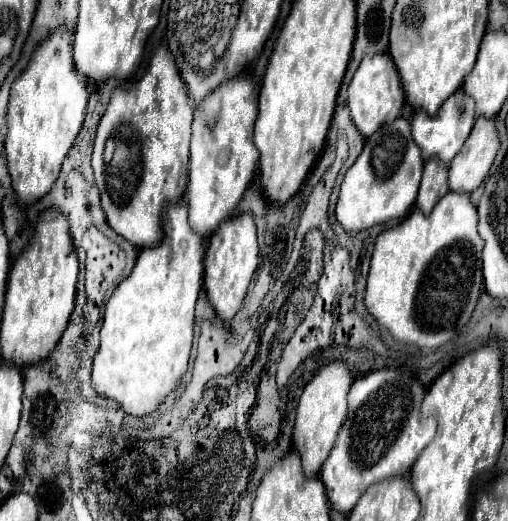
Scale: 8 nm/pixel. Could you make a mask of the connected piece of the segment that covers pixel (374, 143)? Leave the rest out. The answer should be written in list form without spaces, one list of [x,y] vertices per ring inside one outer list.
[[[399,116],[397,120],[393,120],[393,124],[385,124],[365,140],[363,152],[347,170],[335,210],[337,222],[343,226],[345,232],[357,234],[375,224],[405,218],[415,204],[421,172],[423,158],[411,136],[409,120]]]

